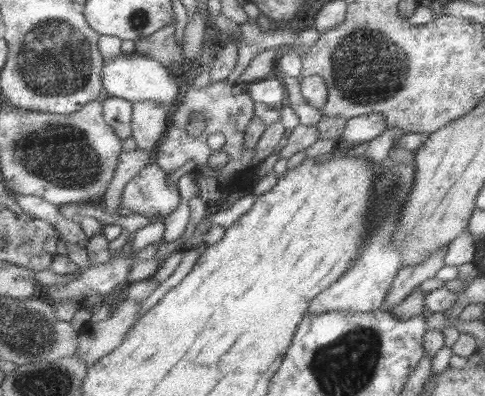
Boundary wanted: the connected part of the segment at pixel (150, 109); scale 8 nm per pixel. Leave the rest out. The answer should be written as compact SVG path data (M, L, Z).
M138 102L134 105L133 138L146 151L155 153L165 139L169 113L158 102Z

